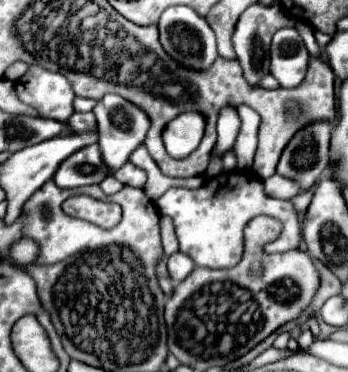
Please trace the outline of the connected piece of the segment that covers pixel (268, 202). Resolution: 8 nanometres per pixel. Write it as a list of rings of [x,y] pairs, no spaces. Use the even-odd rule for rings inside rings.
[[[231,170],[221,172],[209,178],[207,186],[197,190],[189,188],[171,188],[157,202],[159,212],[171,216],[175,222],[175,232],[179,238],[179,250],[193,258],[197,266],[205,268],[233,268],[243,254],[243,228],[245,224],[259,216],[275,216],[283,224],[281,236],[267,244],[267,252],[287,252],[295,250],[301,244],[301,226],[297,218],[297,210],[289,200],[277,200],[265,194],[263,180],[255,178],[247,170]],[[213,184],[221,184],[215,186]]]

